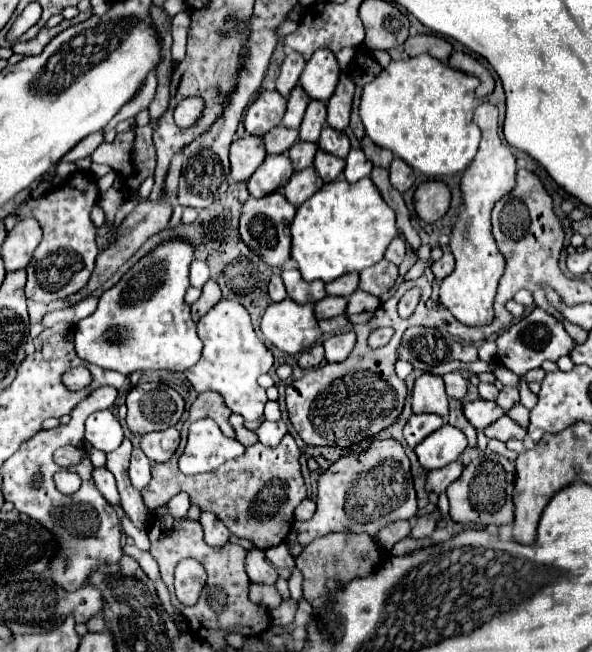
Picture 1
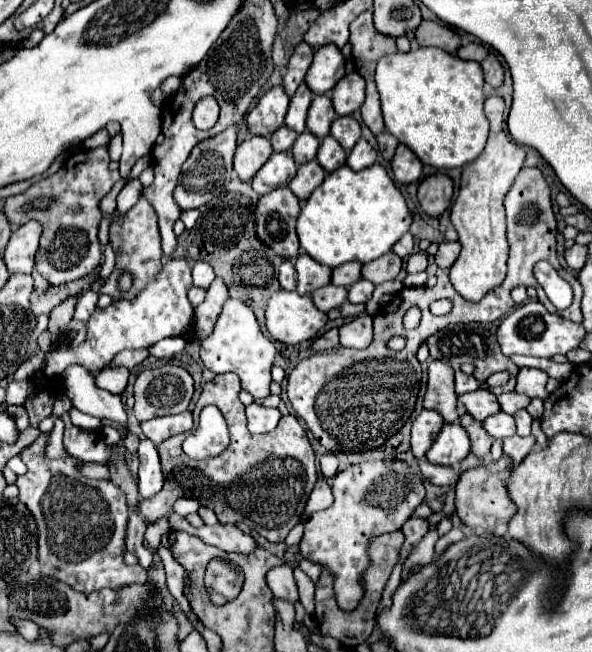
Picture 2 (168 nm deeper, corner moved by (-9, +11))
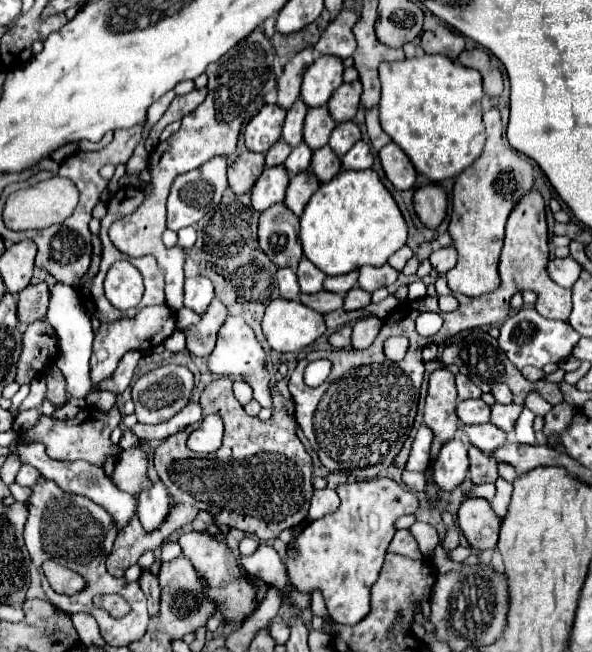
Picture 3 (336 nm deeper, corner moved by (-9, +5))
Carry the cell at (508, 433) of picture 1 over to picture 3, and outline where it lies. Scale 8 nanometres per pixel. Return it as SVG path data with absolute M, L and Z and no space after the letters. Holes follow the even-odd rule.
M461 424L461 430L467 434L469 444L473 444L475 448L479 448L485 454L493 452L497 446L501 446L507 440L505 432L497 430L497 426L493 426L493 424L479 424L479 426Z

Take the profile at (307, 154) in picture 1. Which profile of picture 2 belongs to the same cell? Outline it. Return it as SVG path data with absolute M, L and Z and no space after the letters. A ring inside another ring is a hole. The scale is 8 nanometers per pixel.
M305 130L303 134L297 136L291 152L293 152L297 164L305 164L305 162L309 162L309 160L313 160L317 156L317 148L319 148L317 136L313 136L311 132Z

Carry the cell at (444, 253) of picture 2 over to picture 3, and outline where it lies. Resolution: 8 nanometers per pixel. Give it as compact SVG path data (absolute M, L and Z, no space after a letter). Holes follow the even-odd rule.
M453 246L449 248L441 248L441 250L435 250L431 256L429 256L429 262L431 266L439 272L439 274L445 274L447 270L451 270L457 262L457 250Z

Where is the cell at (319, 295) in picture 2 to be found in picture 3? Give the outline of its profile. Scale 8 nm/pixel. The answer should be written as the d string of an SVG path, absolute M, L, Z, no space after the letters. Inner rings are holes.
M321 290L321 292L317 292L317 294L301 294L299 300L301 300L305 306L309 306L309 308L321 312L321 314L331 312L331 310L337 310L337 308L343 306L343 296L341 296L341 294L327 292L327 290Z

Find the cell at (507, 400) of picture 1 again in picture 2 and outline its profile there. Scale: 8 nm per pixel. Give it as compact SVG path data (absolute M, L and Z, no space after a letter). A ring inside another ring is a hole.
M505 392L499 396L499 404L501 410L507 414L515 414L521 408L527 408L527 404L531 402L531 398L527 394L519 394L519 392Z

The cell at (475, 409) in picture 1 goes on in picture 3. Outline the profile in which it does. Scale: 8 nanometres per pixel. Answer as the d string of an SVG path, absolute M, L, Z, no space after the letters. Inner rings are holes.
M463 400L457 404L457 414L463 424L485 424L489 422L491 408L479 400Z

